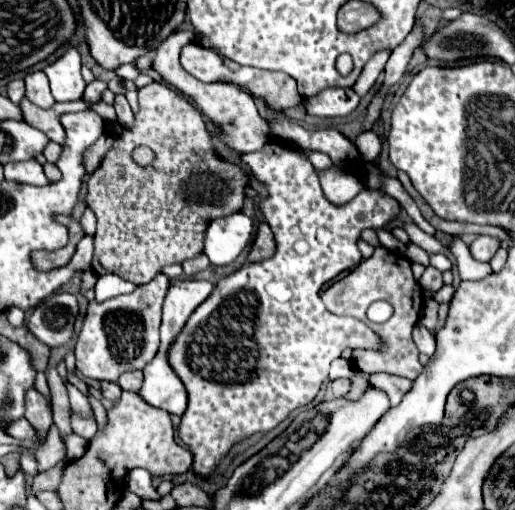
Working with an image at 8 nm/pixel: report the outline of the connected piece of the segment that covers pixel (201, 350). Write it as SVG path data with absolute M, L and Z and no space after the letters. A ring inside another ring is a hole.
M270 136L262 150L240 154L240 160L268 190L268 198L260 202L260 212L272 228L276 252L268 260L244 264L234 274L222 278L212 290L212 296L192 312L182 332L168 348L168 364L188 392L188 408L178 424L178 434L194 454L192 470L206 480L216 472L216 466L234 444L256 432L276 428L292 410L310 404L322 382L328 378L330 362L340 358L346 348L382 348L380 336L358 318L330 314L320 300L320 290L328 280L334 280L340 272L350 270L360 262L360 250L356 244L364 228L386 228L400 214L400 204L392 196L368 188L344 208L328 204L310 160L278 136Z

